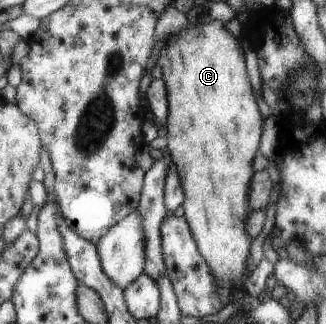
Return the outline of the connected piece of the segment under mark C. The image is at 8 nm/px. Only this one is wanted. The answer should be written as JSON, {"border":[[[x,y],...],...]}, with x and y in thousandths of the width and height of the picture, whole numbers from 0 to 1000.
{"border":[[[644,62],[638,68],[610,68],[598,77],[574,71],[571,86],[540,108],[518,114],[506,136],[488,151],[475,198],[488,201],[497,231],[494,244],[506,259],[509,302],[512,302],[512,355],[509,355],[509,454],[506,463],[518,469],[521,491],[537,512],[564,611],[558,620],[558,642],[564,645],[564,673],[583,698],[583,713],[592,719],[598,750],[607,759],[607,775],[620,784],[623,799],[644,821],[650,858],[669,889],[675,923],[693,941],[706,923],[706,910],[721,895],[745,898],[742,867],[748,864],[745,840],[752,836],[752,802],[764,793],[764,756],[776,741],[776,722],[758,694],[758,676],[773,654],[758,639],[758,608],[764,596],[764,565],[770,552],[770,491],[782,485],[788,448],[794,448],[794,417],[801,417],[801,380],[807,367],[794,361],[788,324],[782,324],[782,299],[770,287],[770,262],[758,250],[758,225],[752,225],[752,188],[733,151],[736,133],[721,127],[702,96],[684,90],[684,77],[672,62]]]}

